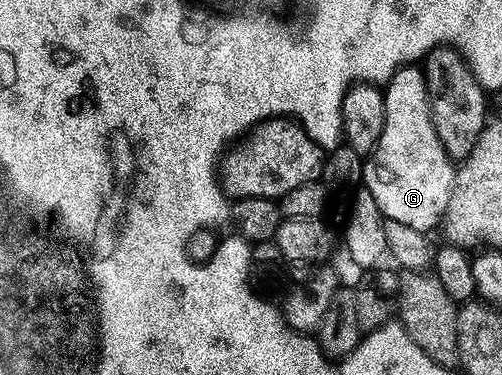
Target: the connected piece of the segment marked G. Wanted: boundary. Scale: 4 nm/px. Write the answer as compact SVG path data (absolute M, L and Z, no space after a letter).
M417 65L404 66L385 83L384 93L384 132L380 132L378 147L365 159L361 181L365 190L372 192L383 218L408 224L408 228L433 231L433 226L446 217L456 166L436 136L425 73Z

